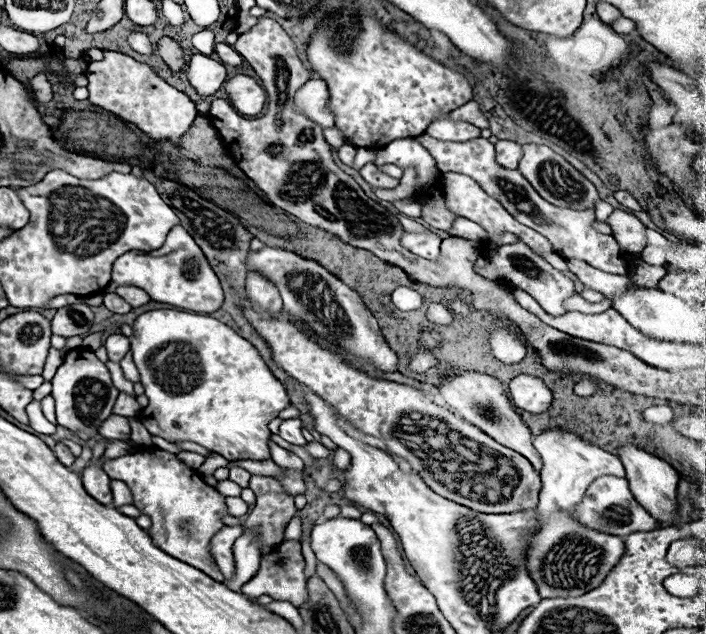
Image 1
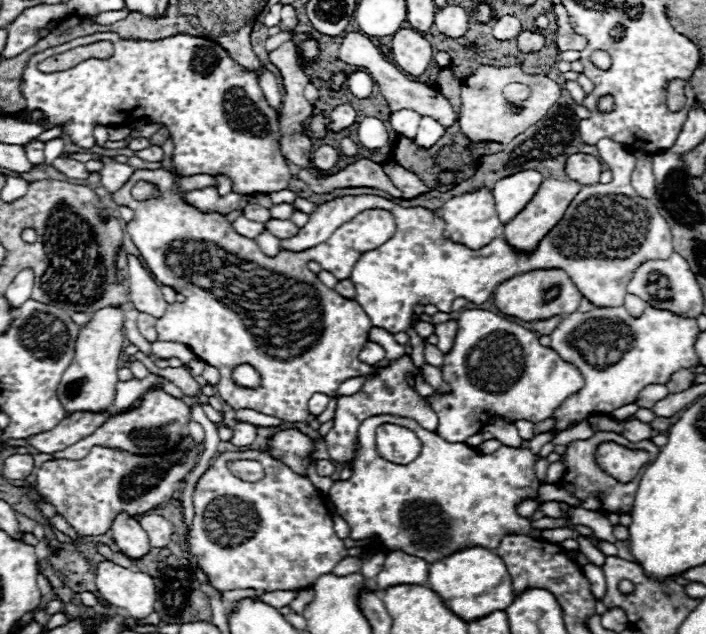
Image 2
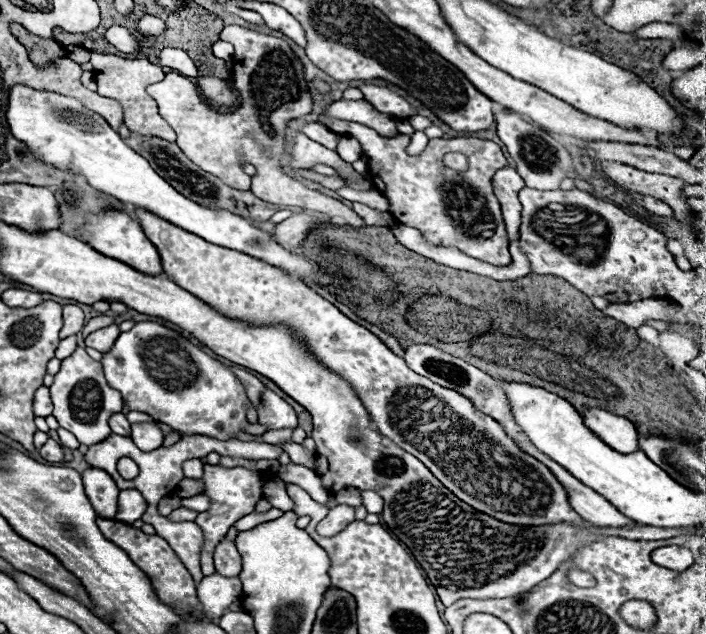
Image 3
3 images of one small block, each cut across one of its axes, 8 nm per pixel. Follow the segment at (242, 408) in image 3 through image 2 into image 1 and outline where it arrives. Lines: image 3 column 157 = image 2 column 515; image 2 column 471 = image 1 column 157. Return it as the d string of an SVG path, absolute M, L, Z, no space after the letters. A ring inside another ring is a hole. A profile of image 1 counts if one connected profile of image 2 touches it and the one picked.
M180 310L144 312L136 318L132 328L134 336L130 342L134 362L140 370L140 382L146 388L146 396L150 398L150 404L140 412L140 422L152 436L160 436L172 444L196 442L222 454L230 462L270 458L268 440L272 432L268 430L268 424L290 406L290 400L282 382L268 370L266 362L248 340L210 316Z

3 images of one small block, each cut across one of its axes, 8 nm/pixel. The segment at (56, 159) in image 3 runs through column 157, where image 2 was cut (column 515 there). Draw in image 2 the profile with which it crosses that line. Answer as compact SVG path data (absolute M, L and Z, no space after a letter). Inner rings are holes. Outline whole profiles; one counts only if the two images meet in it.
M522 170L520 174L512 174L508 178L500 178L496 182L492 194L496 202L496 212L500 214L500 220L506 224L510 222L536 194L540 182L544 176L536 170Z

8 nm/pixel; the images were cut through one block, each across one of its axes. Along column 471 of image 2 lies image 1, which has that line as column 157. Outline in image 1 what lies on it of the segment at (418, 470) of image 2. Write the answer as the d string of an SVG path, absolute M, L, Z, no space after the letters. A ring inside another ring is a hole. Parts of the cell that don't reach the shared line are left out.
M156 446L114 460L106 460L104 472L110 478L128 484L134 498L132 504L142 514L148 514L152 520L148 534L152 536L154 544L160 550L164 550L166 554L170 554L180 562L196 566L210 578L216 578L216 582L224 582L224 576L210 554L210 540L214 538L216 530L222 530L224 526L222 518L230 516L226 498L222 494L212 490L212 486L208 486L200 478L200 474L188 468L176 454L170 454Z

